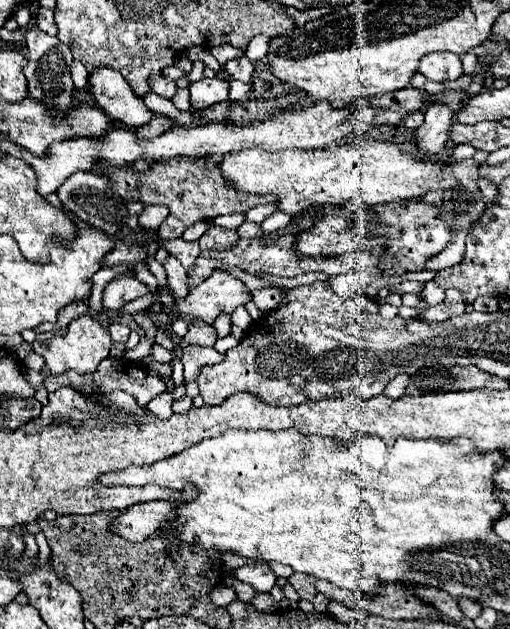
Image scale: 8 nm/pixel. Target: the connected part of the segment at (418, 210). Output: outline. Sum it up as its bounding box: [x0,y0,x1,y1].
[295,201,451,277]

